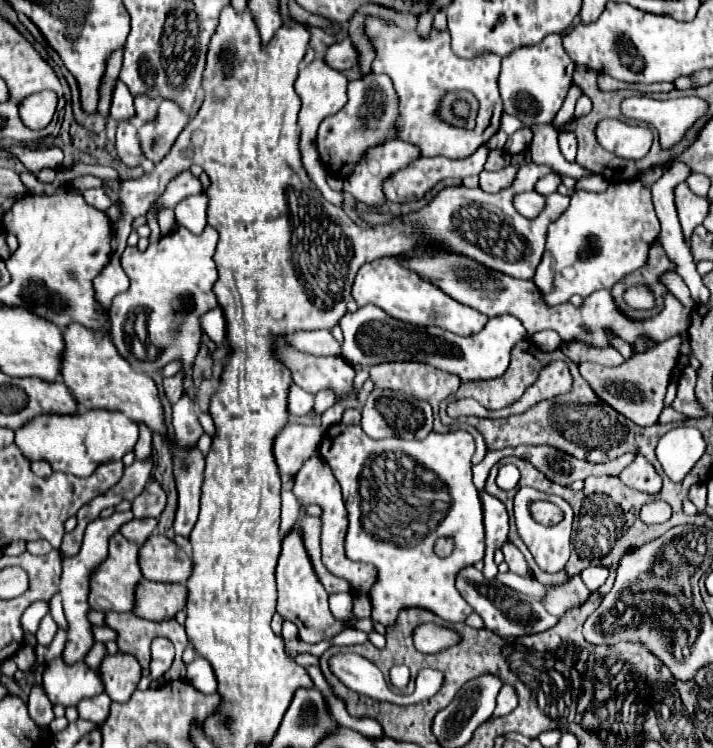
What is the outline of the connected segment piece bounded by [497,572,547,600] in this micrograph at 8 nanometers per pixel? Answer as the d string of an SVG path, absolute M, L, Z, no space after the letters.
M507 572L507 574L497 574L497 578L503 582L503 584L509 584L509 588L517 590L517 592L523 592L523 594L529 594L537 600L543 600L545 594L547 594L547 588L543 584L539 584L535 578L531 576L519 576L519 574L513 574L513 572Z

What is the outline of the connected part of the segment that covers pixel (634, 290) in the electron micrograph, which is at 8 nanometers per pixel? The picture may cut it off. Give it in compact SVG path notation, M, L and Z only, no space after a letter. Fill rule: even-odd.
M637 284L637 286L627 288L623 294L623 300L633 310L653 310L655 308L655 296L653 296L649 286Z

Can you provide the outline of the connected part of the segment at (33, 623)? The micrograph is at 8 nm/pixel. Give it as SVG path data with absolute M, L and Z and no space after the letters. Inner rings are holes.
M41 600L41 602L33 602L33 604L25 610L25 614L23 614L23 618L21 618L23 630L29 632L29 634L35 634L37 628L39 628L41 618L43 618L45 614L49 614L49 604L43 602L43 600Z

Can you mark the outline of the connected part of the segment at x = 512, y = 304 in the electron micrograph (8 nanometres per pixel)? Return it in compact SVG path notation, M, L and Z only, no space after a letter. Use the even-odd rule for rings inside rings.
M411 252L411 260L407 260L407 266L411 270L415 270L421 278L439 286L445 294L453 296L461 304L467 304L467 306L479 310L481 314L485 314L489 318L499 316L499 314L511 314L521 320L521 324L527 328L529 336L533 336L535 332L541 332L541 330L555 330L561 336L561 340L567 344L585 342L593 348L609 348L611 340L609 340L607 332L613 332L615 336L625 340L631 348L641 338L647 338L647 340L653 340L659 344L659 342L669 340L671 336L687 332L689 320L691 320L691 312L679 300L675 300L675 296L671 296L671 294L665 296L665 308L659 316L655 316L651 320L643 320L643 322L633 322L617 310L609 290L593 292L591 296L583 298L581 306L573 306L571 302L549 306L549 304L545 304L543 294L535 288L533 280L517 280L507 274L493 272L463 256L445 254L445 252L435 254L435 256L427 256L427 254L421 256L421 254Z

